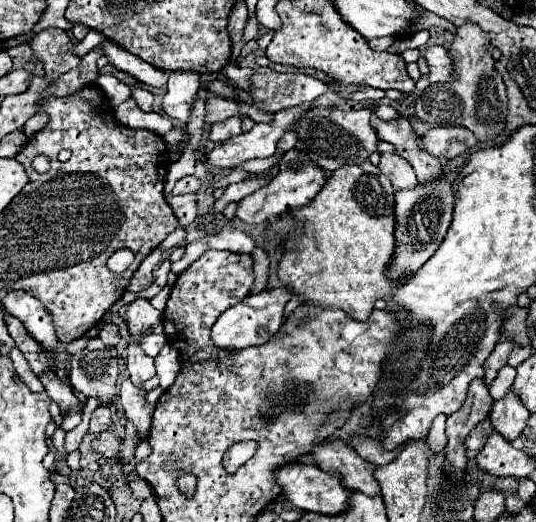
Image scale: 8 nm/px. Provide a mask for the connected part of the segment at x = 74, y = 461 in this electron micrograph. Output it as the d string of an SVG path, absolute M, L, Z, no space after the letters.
M75 450L71 453L69 453L66 457L66 462L67 465L69 466L70 470L71 470L71 475L69 475L69 479L71 481L75 481L79 471L80 471L80 451L79 450Z

